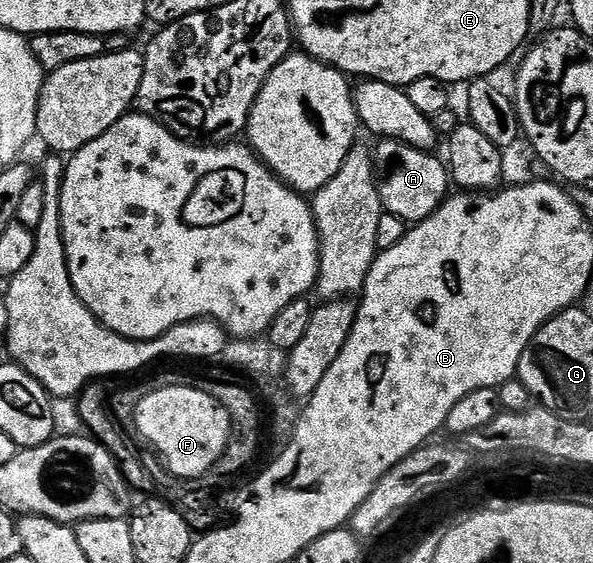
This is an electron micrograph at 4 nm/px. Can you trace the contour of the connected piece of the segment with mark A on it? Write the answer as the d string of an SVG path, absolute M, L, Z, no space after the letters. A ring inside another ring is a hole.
M381 139L375 145L376 179L380 186L380 200L384 211L402 218L409 225L420 224L434 214L450 195L448 165L432 152L423 152L401 140Z

